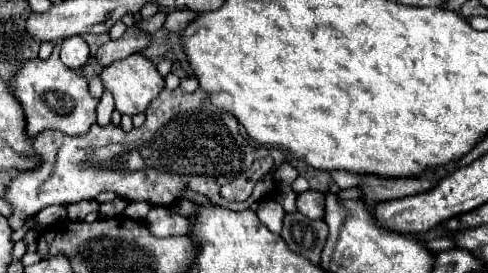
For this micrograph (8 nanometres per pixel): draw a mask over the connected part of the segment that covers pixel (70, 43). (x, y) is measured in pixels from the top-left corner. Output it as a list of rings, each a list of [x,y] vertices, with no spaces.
[[[71,36],[61,42],[61,62],[71,70],[81,68],[87,62],[89,54],[89,46],[81,36]]]

